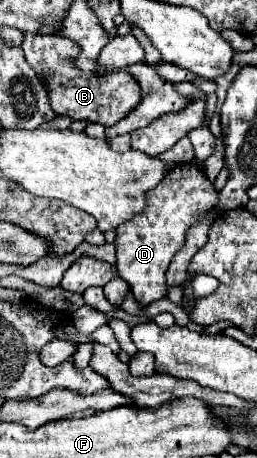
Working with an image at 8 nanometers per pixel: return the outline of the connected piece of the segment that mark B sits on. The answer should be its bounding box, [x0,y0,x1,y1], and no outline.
[21,33,141,127]

